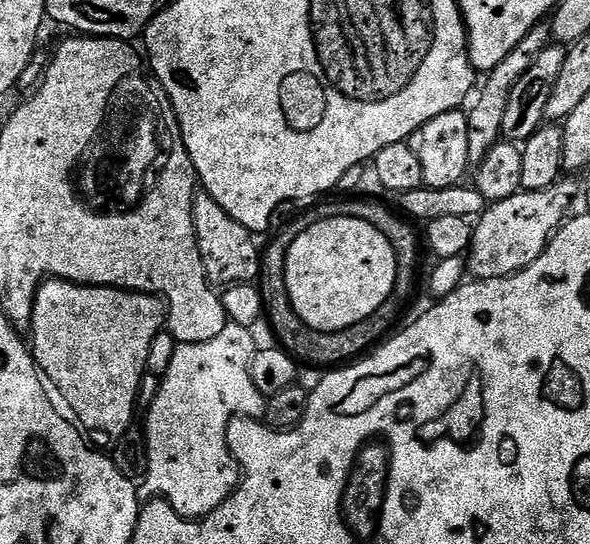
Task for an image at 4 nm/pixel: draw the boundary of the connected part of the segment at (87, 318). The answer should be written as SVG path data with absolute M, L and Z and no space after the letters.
M49 278L41 282L36 289L36 299L32 305L32 325L30 327L30 349L41 375L46 379L47 385L58 395L59 401L68 405L67 413L74 419L75 425L85 435L101 434L104 438L117 440L128 430L133 429L132 417L138 414L137 398L139 396L140 381L148 370L147 356L150 355L150 344L166 326L166 306L155 294L146 294L134 290L118 290L115 286L81 286L79 282L65 282L63 278Z

